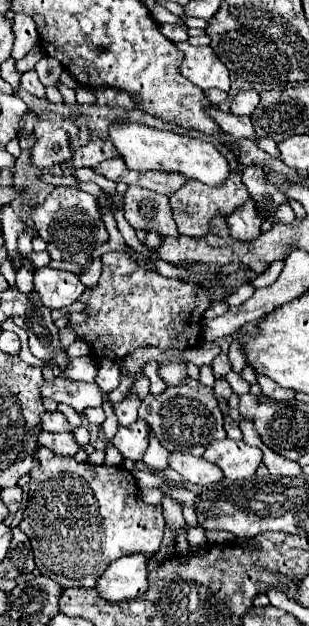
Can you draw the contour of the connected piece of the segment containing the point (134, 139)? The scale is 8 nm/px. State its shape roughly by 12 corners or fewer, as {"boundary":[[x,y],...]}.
{"boundary":[[110,125],[128,169],[220,187],[232,169],[198,137]]}

